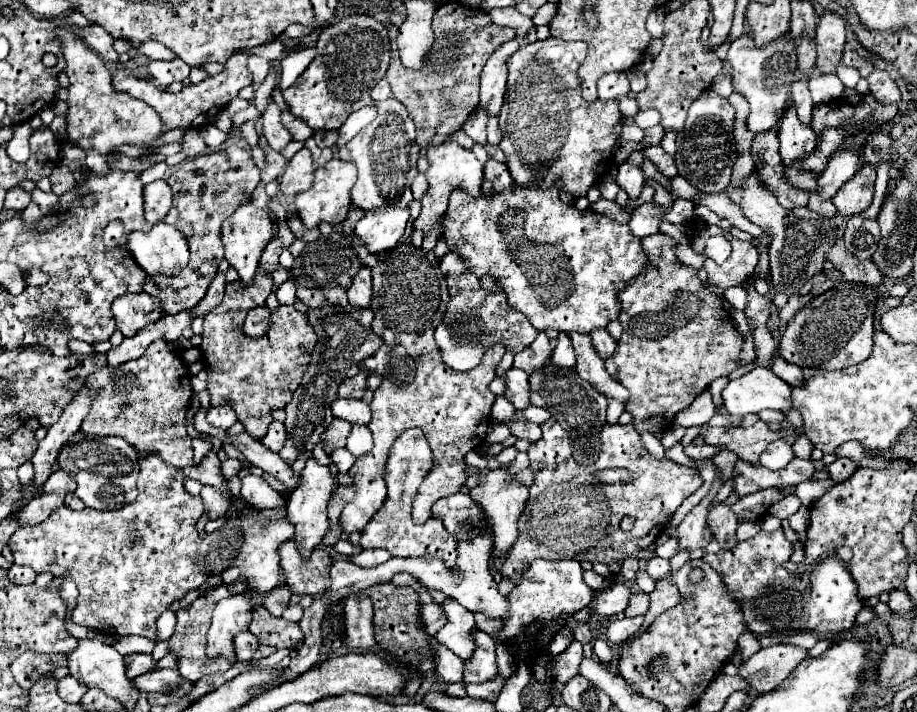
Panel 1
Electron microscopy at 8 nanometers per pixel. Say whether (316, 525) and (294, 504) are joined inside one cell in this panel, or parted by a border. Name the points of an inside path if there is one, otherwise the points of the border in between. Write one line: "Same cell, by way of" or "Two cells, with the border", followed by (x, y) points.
Same cell, by way of (303, 516)

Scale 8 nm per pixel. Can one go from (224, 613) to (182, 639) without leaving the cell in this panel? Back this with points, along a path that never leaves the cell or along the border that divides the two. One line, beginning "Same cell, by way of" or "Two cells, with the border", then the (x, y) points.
Two cells, with the border (234, 595), (217, 602), (207, 634), (207, 656), (210, 659), (225, 656), (229, 662), (234, 663)

